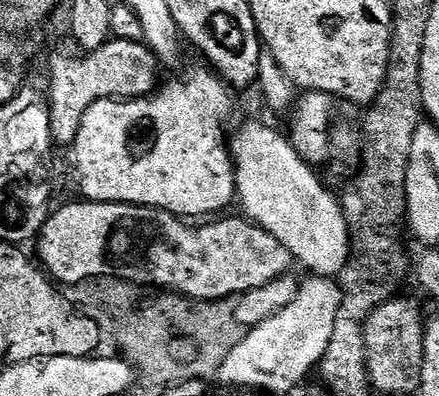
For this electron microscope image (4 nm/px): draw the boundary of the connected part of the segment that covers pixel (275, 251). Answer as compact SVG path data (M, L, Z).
M82 202L67 203L60 211L59 208L52 210L51 218L37 236L38 262L48 276L60 284L74 285L86 279L113 274L175 284L175 287L182 287L195 295L207 295L211 299L231 299L246 291L261 289L261 285L269 285L269 281L279 279L292 270L293 258L289 249L277 237L246 217L219 217L214 221L200 222L203 223L200 227L190 227L186 218L160 207L142 207L139 203Z

